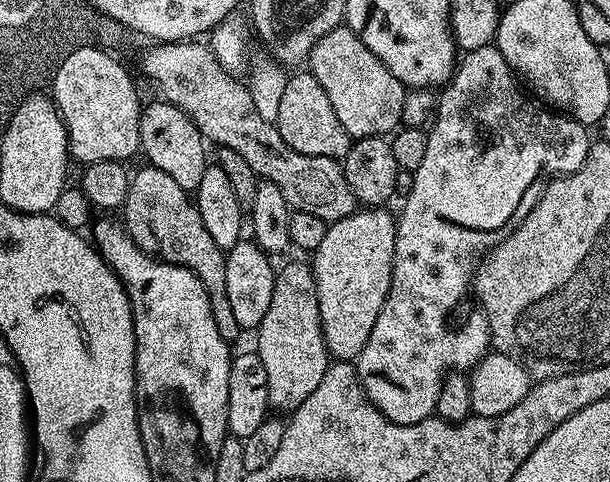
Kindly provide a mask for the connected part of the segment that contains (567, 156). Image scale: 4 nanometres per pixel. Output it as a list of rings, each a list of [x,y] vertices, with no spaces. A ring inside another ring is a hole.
[[[489,44],[485,47],[477,47],[477,51],[463,53],[458,58],[455,71],[452,73],[450,81],[446,82],[445,88],[442,90],[444,93],[442,94],[440,92],[438,94],[437,108],[433,114],[433,120],[430,122],[429,132],[427,133],[425,159],[421,159],[421,167],[413,170],[415,175],[413,187],[402,198],[403,214],[398,214],[395,223],[395,262],[393,263],[393,279],[389,287],[389,295],[381,307],[381,315],[377,315],[377,323],[373,323],[373,331],[369,334],[369,340],[365,342],[365,347],[361,347],[359,356],[353,362],[365,395],[386,415],[388,421],[392,421],[398,425],[421,423],[425,418],[432,416],[435,412],[437,395],[441,395],[444,377],[452,371],[470,371],[474,369],[492,348],[491,329],[487,325],[487,321],[481,321],[481,315],[477,321],[471,321],[467,325],[467,329],[459,331],[457,335],[451,335],[445,329],[445,323],[443,323],[443,317],[445,317],[447,309],[455,303],[461,287],[473,287],[473,261],[471,265],[471,257],[479,259],[490,253],[495,246],[500,245],[519,226],[520,218],[518,216],[511,216],[518,209],[519,203],[522,201],[527,188],[538,177],[544,176],[543,178],[546,178],[548,175],[576,173],[578,169],[583,168],[584,163],[587,162],[587,155],[591,151],[593,141],[592,138],[587,138],[587,133],[589,133],[588,126],[581,124],[579,121],[574,121],[573,118],[564,115],[562,112],[552,111],[550,108],[536,103],[534,100],[531,102],[519,90],[518,84],[520,85],[520,82],[517,80],[516,74],[513,72],[511,65],[501,55],[501,51],[494,44]],[[455,355],[473,357],[473,363],[471,361],[447,361],[447,359],[457,359]]]

